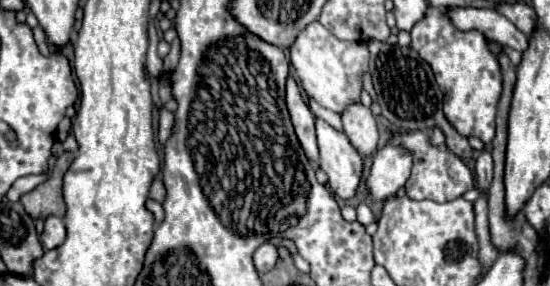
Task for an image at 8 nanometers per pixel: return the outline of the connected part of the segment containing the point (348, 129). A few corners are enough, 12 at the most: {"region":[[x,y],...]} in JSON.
{"region":[[363,104],[341,114],[345,134],[361,156],[379,140],[377,122]]}

